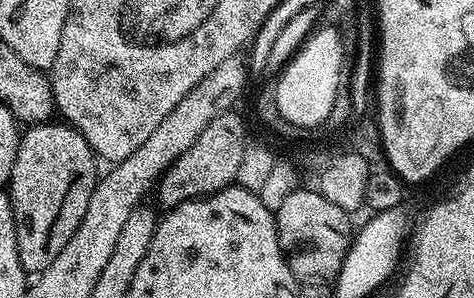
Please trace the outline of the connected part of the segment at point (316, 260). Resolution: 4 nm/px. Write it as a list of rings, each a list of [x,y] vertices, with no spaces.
[[[306,186],[288,194],[287,200],[274,213],[278,241],[286,255],[292,274],[299,281],[324,280],[337,277],[349,254],[351,241],[355,237],[355,225],[350,225],[351,213],[340,210],[340,206],[328,202],[317,190],[309,192]]]

